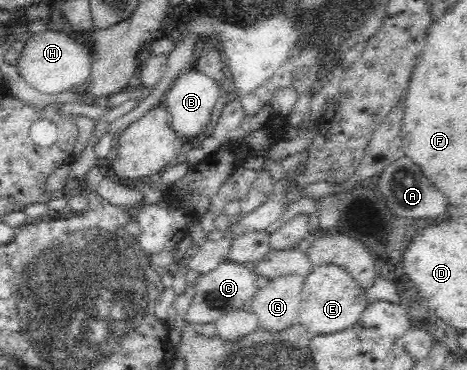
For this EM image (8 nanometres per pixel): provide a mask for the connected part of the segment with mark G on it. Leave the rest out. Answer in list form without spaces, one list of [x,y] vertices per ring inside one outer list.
[[[281,275],[269,279],[269,283],[253,296],[249,310],[257,316],[260,329],[279,333],[298,323],[305,278]]]

